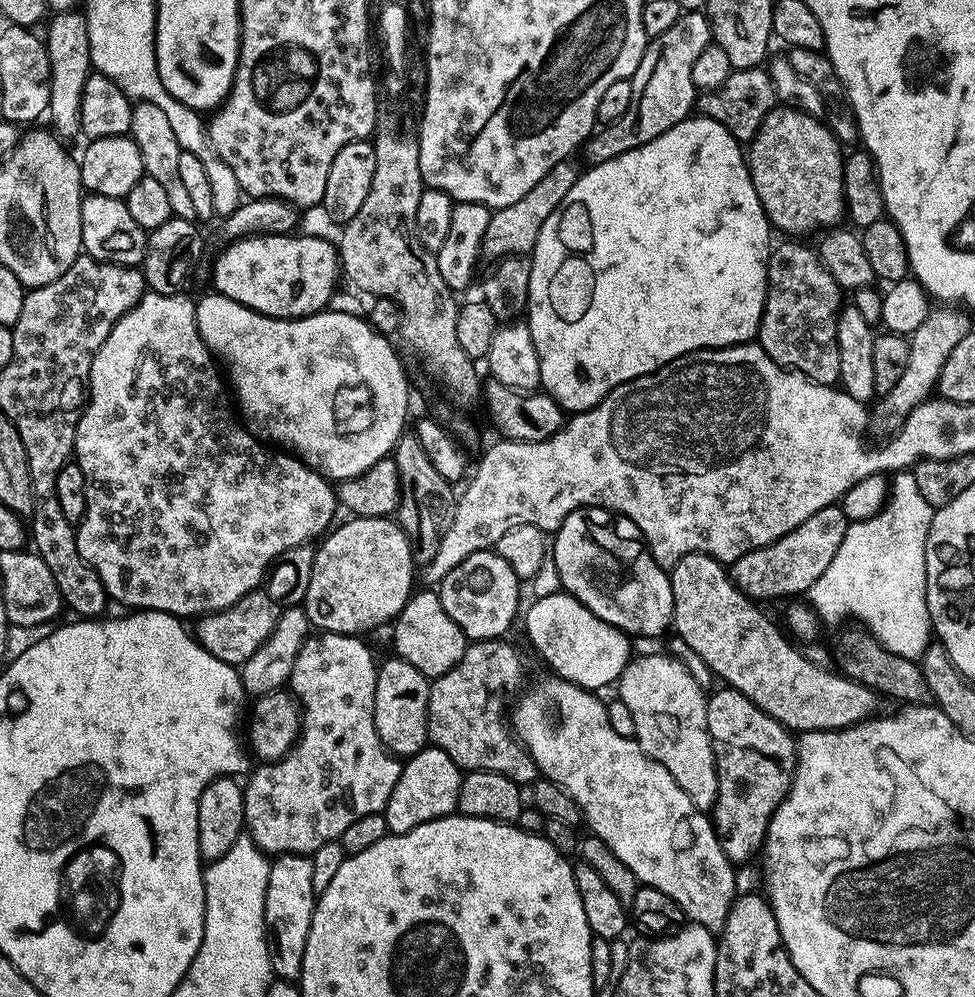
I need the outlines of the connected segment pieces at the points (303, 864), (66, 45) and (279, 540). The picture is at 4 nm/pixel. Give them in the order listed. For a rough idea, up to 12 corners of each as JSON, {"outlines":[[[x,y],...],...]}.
{"outlines":[[[311,855],[271,861],[264,921],[273,977],[302,970],[317,899]],[[83,11],[48,24],[50,102],[57,136],[81,135],[94,69]],[[196,300],[90,366],[78,554],[199,618],[333,527],[238,419]]]}

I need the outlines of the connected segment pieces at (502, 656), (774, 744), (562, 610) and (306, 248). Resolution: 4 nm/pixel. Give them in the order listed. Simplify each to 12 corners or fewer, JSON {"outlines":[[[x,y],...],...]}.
{"outlines":[[[469,643],[431,681],[428,738],[462,770],[528,786],[536,763],[506,719],[524,664]],[[746,694],[707,697],[733,866],[761,851],[796,769],[793,733]],[[563,590],[522,612],[532,648],[580,688],[615,685],[629,637]],[[246,236],[212,268],[219,295],[298,320],[342,269],[320,236]]]}

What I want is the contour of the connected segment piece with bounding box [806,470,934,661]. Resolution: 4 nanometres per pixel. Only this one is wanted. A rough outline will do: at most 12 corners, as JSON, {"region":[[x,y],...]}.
{"region":[[911,471],[806,593],[919,661],[933,511]]}

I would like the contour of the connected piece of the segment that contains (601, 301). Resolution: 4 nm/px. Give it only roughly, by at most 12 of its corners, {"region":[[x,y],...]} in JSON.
{"region":[[693,114],[591,165],[530,253],[568,414],[755,341],[768,215]]}

